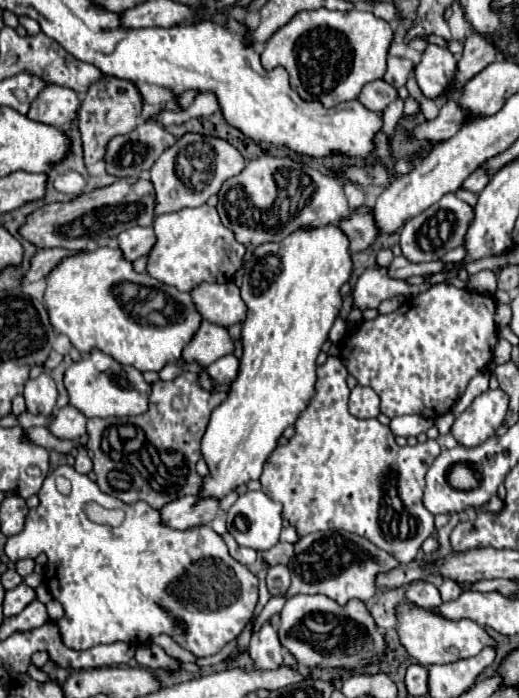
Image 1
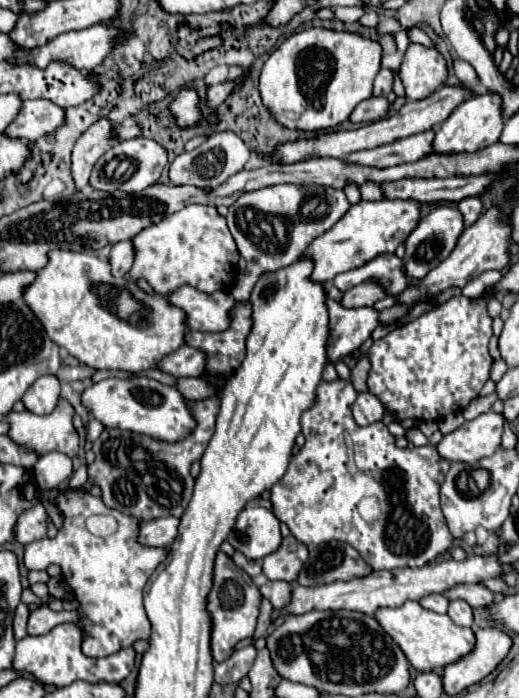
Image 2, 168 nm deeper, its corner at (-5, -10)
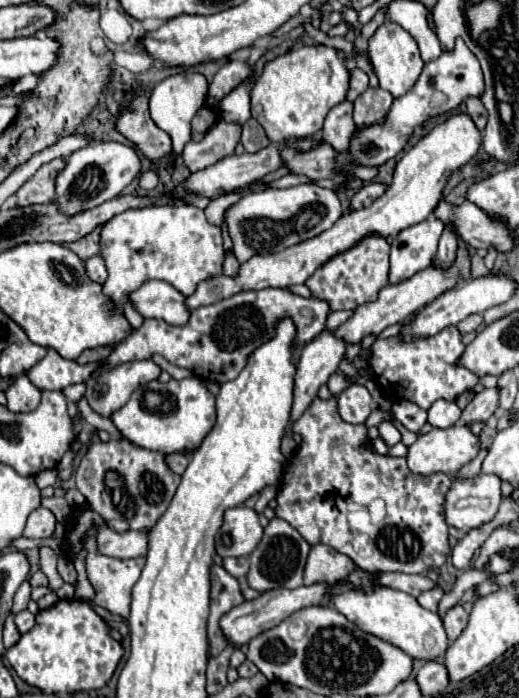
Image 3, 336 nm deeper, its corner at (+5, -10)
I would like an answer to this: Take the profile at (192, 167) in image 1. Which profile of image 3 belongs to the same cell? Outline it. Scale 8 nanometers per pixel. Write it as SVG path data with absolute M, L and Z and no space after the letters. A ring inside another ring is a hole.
M220 120L202 142L188 142L182 154L188 170L190 172L204 170L210 164L216 164L218 160L232 156L240 140L240 130L242 130L240 124Z

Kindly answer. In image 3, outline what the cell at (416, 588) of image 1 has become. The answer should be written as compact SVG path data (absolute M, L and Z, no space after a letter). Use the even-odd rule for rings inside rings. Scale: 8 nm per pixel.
M434 586L432 590L422 592L416 600L418 600L418 604L420 604L422 608L426 608L426 610L430 610L430 612L436 612L438 602L440 602L440 598L442 598L442 594L444 594L442 586Z

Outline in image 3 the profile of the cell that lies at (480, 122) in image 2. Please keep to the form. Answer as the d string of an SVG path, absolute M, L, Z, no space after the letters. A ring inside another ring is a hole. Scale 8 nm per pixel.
M468 114L450 116L446 122L434 126L428 136L424 136L416 146L412 146L412 150L408 150L404 154L404 158L396 164L392 184L388 186L384 196L380 196L372 206L356 210L356 212L344 212L340 216L340 220L330 230L322 232L320 236L316 236L312 240L294 244L294 246L290 246L282 252L276 252L276 254L252 256L244 264L240 264L240 270L236 276L218 274L218 276L210 276L210 278L202 280L198 284L196 292L192 296L186 296L186 306L190 310L194 310L200 306L220 302L220 300L230 298L236 292L244 292L244 290L286 288L292 284L304 284L304 280L308 276L312 276L312 272L320 264L324 264L332 256L352 248L366 234L378 232L384 238L396 236L400 230L426 220L434 212L438 200L442 198L442 188L446 186L450 172L460 168L462 164L466 164L472 156L476 156L480 144L482 144L482 134L474 126L474 122L470 120Z

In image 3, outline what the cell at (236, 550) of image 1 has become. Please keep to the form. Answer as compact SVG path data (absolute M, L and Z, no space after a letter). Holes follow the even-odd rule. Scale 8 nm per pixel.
M224 558L224 564L222 564L234 578L240 578L240 576L246 576L248 574L248 558Z

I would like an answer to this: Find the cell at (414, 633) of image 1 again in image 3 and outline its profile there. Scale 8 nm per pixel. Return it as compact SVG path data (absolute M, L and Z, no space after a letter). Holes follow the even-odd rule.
M340 580L328 586L328 594L330 594L328 606L344 614L362 632L368 632L384 642L398 646L400 650L404 650L416 660L432 660L436 656L442 656L450 646L440 618L434 612L422 608L416 602L416 598L408 596L406 592L392 590L386 586L378 586L378 588L374 586L372 592L364 594L362 588L356 588L348 580Z

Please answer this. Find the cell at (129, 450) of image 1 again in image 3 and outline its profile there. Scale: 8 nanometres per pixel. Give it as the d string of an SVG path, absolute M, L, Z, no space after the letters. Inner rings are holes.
M128 440L92 444L76 470L74 480L94 512L98 512L112 528L126 524L130 530L138 532L148 532L152 524L156 524L180 484L180 476L166 466L164 454L138 448Z

